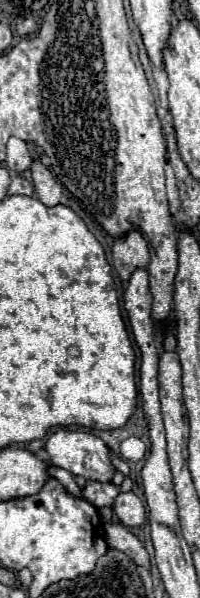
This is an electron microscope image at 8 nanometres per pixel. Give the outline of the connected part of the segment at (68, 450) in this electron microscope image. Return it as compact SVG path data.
M57 429L53 435L49 435L45 451L49 453L49 461L53 465L69 471L71 475L81 475L91 481L111 481L113 477L113 469L107 473L97 473L85 467L87 453L97 453L103 463L111 465L107 445L91 433L75 429Z

